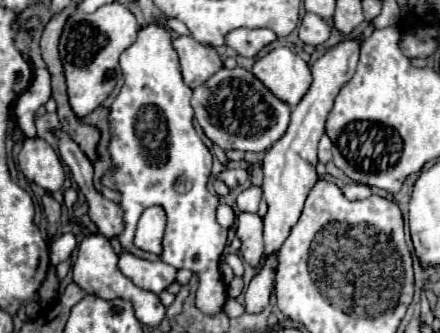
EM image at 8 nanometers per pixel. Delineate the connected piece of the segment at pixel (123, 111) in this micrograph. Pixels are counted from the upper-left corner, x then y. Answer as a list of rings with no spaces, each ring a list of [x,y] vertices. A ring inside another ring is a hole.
[[[160,24],[146,26],[138,32],[136,42],[120,56],[124,86],[110,106],[110,160],[114,170],[114,184],[120,192],[120,208],[124,218],[124,230],[118,236],[122,248],[144,260],[162,260],[174,268],[186,268],[198,276],[196,308],[208,316],[222,312],[226,302],[226,282],[220,272],[220,260],[226,248],[226,230],[216,222],[218,198],[208,192],[208,178],[212,174],[212,152],[204,146],[202,138],[194,128],[194,112],[190,106],[192,90],[184,84],[178,64],[178,54],[172,48],[172,38],[168,30]],[[150,206],[162,206],[166,212],[166,230],[162,238],[162,254],[142,252],[134,246],[134,232],[142,212]]]

